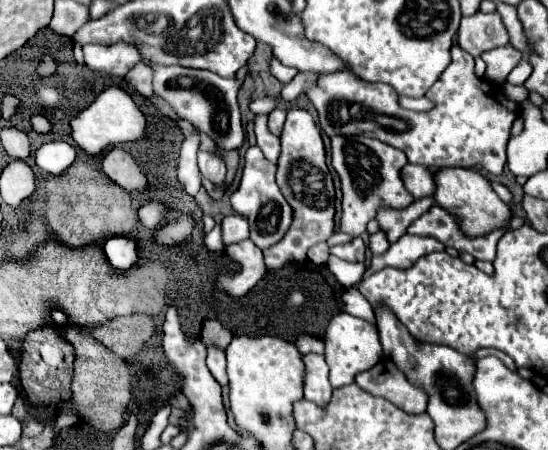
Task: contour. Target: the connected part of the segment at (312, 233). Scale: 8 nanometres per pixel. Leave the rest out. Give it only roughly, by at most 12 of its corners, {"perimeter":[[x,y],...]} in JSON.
{"perimeter":[[288,110],[276,180],[294,210],[268,270],[306,258],[334,232],[322,130]]}

